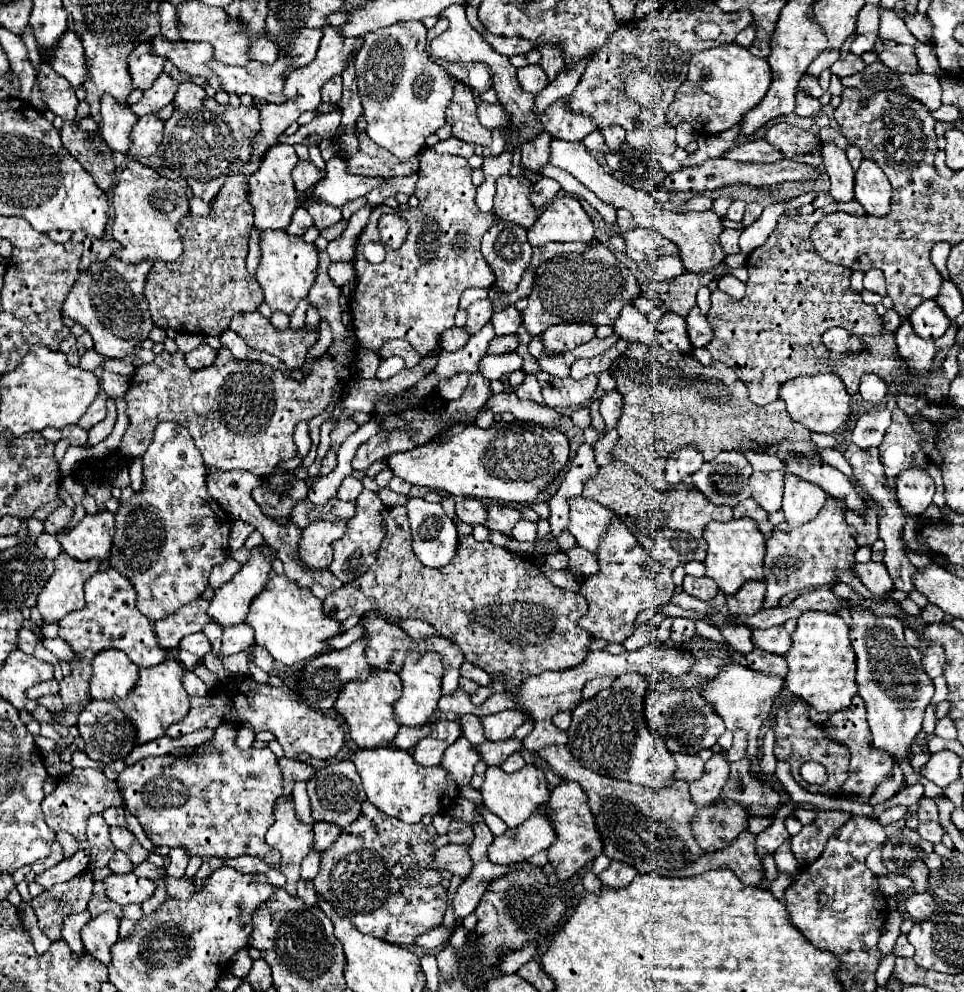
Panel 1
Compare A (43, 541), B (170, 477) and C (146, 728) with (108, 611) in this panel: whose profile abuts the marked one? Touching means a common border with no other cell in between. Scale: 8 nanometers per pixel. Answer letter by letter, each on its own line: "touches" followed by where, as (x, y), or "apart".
A: apart
B: touches (135, 593)
C: touches (156, 664)

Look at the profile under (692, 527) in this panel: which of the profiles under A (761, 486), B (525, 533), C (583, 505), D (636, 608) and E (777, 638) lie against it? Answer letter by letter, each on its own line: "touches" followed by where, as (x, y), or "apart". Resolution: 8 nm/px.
A: apart
B: apart
C: touches (598, 502)
D: touches (640, 544)
E: apart

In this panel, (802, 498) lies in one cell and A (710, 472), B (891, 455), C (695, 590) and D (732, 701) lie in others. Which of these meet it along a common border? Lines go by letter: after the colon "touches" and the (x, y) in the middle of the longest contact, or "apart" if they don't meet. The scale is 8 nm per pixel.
A: apart
B: apart
C: apart
D: apart

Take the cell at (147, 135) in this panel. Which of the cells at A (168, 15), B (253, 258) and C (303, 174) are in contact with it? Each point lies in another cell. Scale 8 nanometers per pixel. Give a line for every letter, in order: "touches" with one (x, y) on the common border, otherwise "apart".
A: apart
B: apart
C: apart

